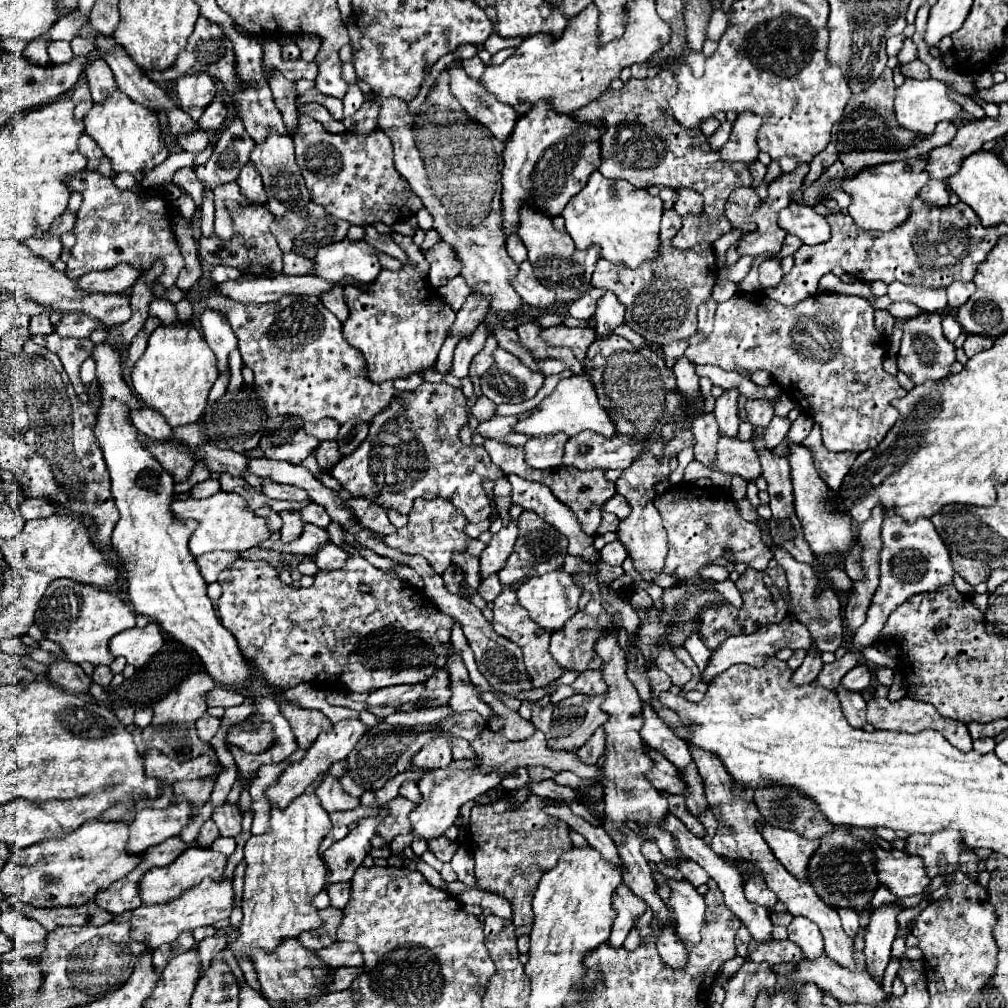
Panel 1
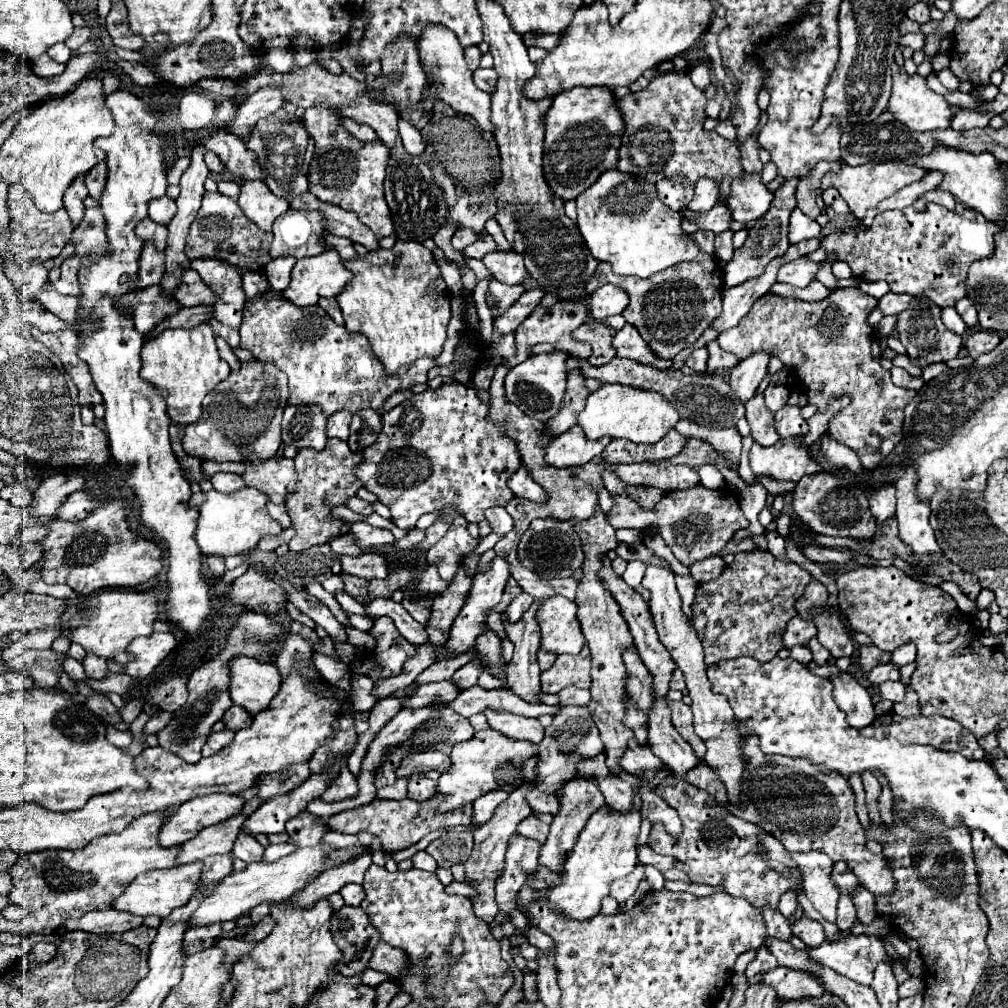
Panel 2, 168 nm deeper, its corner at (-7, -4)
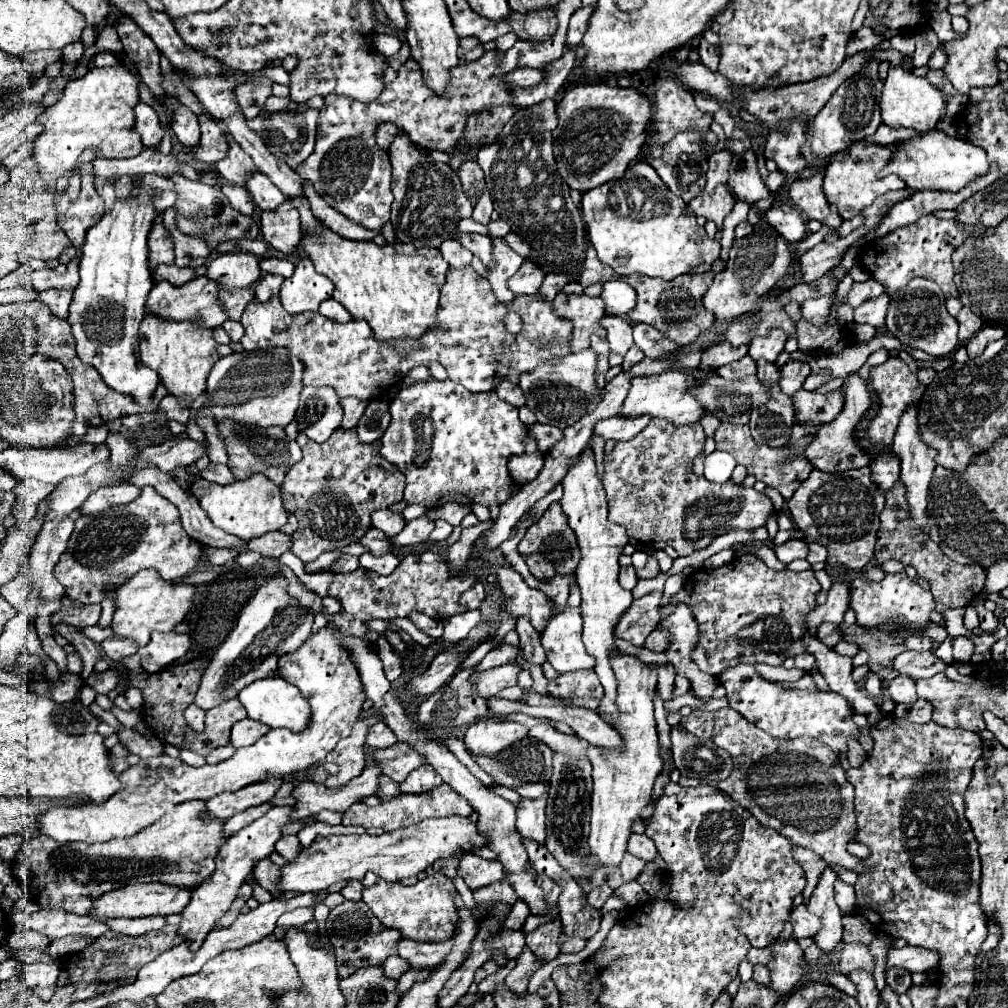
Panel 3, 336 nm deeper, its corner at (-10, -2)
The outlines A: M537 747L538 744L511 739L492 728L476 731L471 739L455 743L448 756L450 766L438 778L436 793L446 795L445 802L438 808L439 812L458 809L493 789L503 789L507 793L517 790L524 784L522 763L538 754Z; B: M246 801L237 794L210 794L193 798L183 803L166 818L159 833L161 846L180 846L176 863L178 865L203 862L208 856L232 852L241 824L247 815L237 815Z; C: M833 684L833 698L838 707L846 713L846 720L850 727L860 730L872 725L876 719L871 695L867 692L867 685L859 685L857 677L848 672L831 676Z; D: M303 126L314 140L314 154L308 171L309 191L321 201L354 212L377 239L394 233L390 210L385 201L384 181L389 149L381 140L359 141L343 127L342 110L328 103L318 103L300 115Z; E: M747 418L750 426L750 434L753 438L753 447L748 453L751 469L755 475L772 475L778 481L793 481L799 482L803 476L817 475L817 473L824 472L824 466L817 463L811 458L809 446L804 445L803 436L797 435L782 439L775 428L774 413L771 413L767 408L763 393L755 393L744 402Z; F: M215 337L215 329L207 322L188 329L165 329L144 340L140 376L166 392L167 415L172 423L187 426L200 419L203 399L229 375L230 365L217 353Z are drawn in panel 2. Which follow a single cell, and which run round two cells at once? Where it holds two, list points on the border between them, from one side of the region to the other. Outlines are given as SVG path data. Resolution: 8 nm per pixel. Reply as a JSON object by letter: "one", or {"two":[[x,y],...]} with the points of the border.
{"A":"one","B":{"two":[[236,814],[203,828],[196,835],[179,845]]},"C":"one","D":"one","E":{"two":[[781,439],[771,445],[754,443]]},"F":"one"}

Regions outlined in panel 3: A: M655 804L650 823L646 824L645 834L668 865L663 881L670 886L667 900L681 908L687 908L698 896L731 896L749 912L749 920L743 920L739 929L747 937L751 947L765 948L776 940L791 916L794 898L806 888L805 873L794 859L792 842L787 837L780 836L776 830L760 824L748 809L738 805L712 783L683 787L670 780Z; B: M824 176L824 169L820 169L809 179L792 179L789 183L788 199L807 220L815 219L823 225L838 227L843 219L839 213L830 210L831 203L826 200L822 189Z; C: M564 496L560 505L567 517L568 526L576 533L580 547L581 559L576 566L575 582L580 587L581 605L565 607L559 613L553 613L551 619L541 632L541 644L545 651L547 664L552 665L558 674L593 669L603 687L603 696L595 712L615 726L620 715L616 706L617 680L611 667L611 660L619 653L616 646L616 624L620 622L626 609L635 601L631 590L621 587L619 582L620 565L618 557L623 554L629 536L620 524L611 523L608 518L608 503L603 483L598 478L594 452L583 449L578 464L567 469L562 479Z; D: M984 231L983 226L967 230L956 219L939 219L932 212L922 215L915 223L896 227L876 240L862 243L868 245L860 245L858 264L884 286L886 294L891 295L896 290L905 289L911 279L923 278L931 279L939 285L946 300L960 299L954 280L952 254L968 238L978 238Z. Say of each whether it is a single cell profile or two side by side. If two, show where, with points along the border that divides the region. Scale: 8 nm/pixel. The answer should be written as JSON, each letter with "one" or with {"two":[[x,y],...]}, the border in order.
{"A":"one","B":"one","C":{"two":[[579,606],[582,622],[580,635],[585,649],[594,661],[593,668]]},"D":"one"}

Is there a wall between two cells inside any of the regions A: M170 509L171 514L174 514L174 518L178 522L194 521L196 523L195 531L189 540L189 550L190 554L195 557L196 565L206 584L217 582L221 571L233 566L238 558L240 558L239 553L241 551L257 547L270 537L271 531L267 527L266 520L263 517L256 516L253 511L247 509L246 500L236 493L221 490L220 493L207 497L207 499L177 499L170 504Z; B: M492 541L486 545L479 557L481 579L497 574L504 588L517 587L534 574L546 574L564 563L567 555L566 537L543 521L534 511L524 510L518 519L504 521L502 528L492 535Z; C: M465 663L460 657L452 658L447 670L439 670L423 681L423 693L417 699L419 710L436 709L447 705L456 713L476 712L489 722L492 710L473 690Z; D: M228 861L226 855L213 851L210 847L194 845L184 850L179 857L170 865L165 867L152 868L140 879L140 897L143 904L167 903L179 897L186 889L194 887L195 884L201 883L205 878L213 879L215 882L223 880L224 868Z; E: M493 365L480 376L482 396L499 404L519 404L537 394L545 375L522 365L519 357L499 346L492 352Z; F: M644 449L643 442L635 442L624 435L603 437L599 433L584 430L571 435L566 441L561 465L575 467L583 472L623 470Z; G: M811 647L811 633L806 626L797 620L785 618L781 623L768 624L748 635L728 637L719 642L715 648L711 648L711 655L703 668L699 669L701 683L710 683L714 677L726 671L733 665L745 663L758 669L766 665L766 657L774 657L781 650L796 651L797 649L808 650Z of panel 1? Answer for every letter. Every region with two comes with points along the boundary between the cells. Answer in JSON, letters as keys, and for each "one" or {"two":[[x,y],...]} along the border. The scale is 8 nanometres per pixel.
{"A":{"two":[[238,553],[234,550],[218,549],[200,554],[195,558]]},"B":{"two":[[517,520],[517,534],[513,546],[501,569],[496,573]]},"C":{"two":[[447,669],[449,690],[447,704]]},"D":"one","E":"one","F":"one","G":"one"}

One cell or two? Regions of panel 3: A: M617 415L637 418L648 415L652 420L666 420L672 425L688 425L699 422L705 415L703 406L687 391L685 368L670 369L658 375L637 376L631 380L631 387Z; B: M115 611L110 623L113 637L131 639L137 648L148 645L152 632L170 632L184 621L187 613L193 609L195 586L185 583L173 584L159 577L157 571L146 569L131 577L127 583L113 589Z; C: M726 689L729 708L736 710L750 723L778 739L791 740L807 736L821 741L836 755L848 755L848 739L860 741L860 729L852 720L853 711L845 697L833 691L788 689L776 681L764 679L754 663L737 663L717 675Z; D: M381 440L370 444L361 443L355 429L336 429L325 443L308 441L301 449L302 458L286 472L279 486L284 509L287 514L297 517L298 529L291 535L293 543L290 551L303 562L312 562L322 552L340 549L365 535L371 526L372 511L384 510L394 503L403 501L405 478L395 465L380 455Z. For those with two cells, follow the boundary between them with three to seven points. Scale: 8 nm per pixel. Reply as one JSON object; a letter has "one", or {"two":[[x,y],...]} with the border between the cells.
{"A":"one","B":"one","C":"one","D":"one"}

